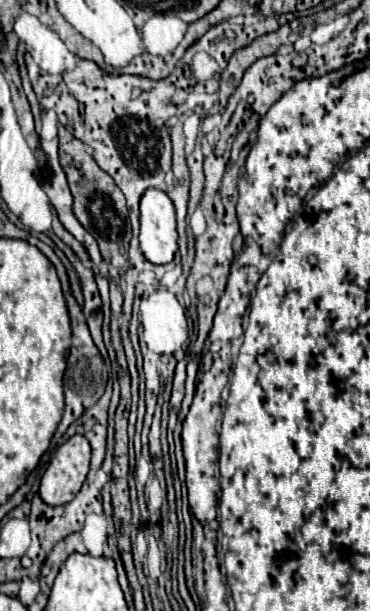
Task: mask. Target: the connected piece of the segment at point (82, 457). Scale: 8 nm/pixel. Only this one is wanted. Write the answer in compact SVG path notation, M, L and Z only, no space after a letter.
M76 434L66 440L52 456L42 482L40 496L50 506L68 504L82 488L90 466L90 444Z

